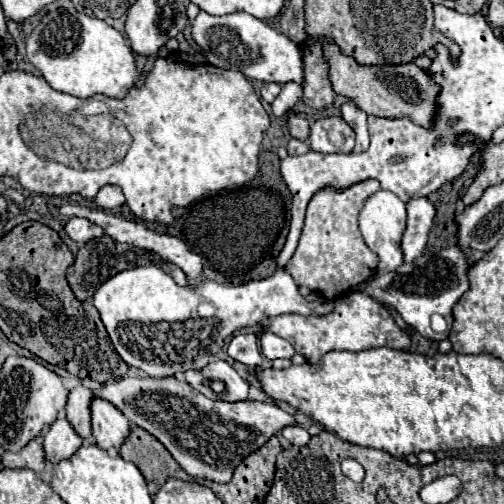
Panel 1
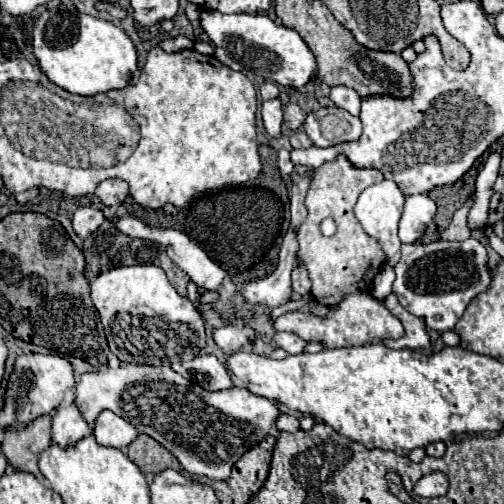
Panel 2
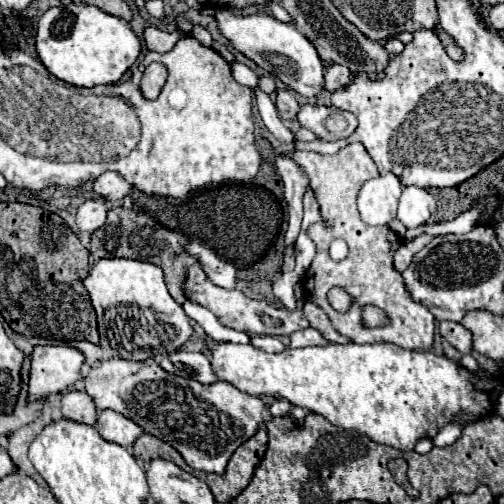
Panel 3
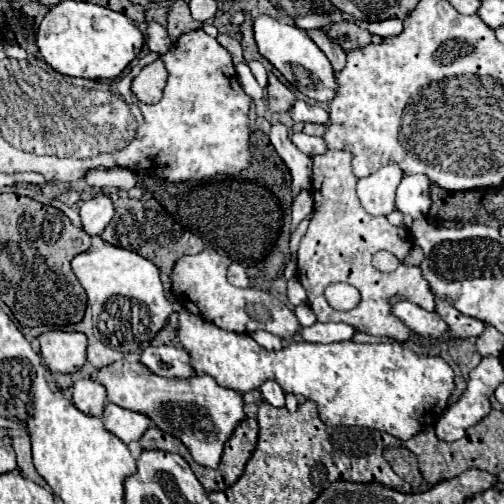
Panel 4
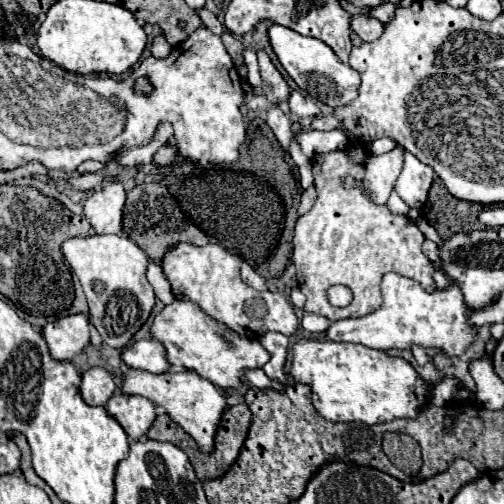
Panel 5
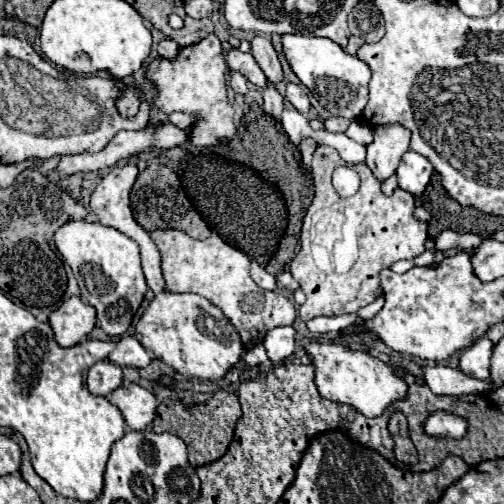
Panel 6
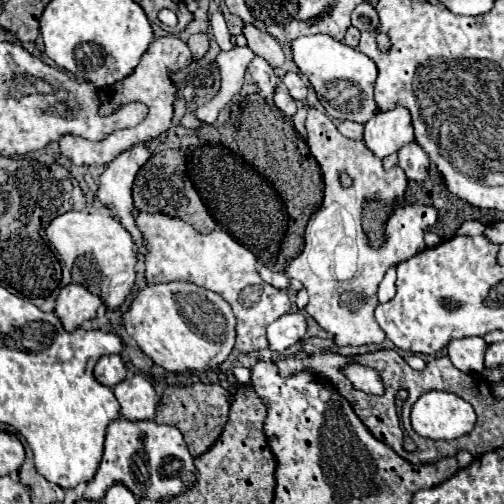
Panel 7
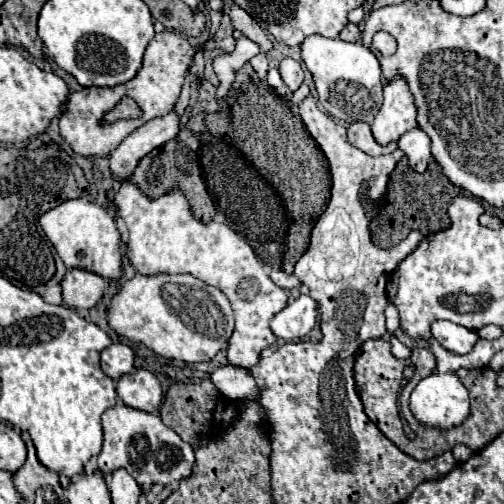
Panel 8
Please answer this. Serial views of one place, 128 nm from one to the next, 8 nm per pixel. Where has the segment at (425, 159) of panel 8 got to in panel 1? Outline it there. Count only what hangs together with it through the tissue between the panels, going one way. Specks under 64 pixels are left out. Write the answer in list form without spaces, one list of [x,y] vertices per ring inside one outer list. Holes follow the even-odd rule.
[[[414,198],[406,204],[406,208],[408,208],[408,226],[402,238],[402,254],[404,264],[410,264],[424,254],[436,210],[428,202],[428,198]]]

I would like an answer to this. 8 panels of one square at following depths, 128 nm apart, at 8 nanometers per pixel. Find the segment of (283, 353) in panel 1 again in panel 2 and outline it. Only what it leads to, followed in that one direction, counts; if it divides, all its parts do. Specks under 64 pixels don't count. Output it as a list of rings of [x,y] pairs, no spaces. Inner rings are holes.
[[[276,332],[274,334],[274,342],[278,348],[286,350],[288,354],[300,354],[304,350],[304,340],[300,340],[300,336],[296,334],[288,334],[288,332]]]

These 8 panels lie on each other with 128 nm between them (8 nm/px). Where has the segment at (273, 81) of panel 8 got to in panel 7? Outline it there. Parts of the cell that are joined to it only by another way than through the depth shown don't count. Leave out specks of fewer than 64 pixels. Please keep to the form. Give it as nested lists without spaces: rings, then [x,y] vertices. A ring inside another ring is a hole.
[[[282,84],[276,88],[274,104],[276,104],[278,110],[284,112],[288,118],[292,118],[292,116],[296,114],[296,100],[292,100],[292,96],[288,96],[288,90],[284,90]]]

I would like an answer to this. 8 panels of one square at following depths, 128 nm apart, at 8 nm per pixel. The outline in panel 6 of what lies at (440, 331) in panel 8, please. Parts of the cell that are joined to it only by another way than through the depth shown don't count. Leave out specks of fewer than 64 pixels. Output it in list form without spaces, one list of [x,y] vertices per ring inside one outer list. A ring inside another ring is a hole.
[[[484,336],[464,350],[460,356],[460,370],[478,380],[490,380],[490,356],[494,344]]]

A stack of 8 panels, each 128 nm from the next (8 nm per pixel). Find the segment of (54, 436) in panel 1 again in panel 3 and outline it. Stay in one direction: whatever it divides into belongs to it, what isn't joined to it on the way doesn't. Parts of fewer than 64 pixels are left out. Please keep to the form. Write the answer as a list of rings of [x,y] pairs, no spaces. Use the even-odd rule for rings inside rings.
[[[76,390],[66,392],[62,396],[60,410],[66,420],[74,420],[74,422],[88,424],[88,426],[96,424],[96,408],[86,392],[76,392]]]

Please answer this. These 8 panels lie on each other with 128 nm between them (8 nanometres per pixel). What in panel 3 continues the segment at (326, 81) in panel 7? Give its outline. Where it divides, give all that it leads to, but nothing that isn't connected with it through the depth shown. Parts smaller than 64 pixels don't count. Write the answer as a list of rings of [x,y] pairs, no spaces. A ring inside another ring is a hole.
[[[230,10],[214,12],[220,34],[230,42],[230,46],[258,64],[264,72],[280,78],[288,88],[302,96],[316,96],[324,86],[324,66],[318,58],[316,48],[302,36],[292,24],[278,22],[270,14],[234,14]]]

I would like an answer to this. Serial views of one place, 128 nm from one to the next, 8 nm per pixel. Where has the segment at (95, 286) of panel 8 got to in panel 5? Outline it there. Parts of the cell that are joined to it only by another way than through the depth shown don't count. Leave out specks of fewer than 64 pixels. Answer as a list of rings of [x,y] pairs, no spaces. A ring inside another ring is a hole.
[[[84,314],[64,316],[48,322],[42,328],[42,336],[48,344],[50,356],[60,362],[68,362],[78,356],[90,342],[90,320]]]

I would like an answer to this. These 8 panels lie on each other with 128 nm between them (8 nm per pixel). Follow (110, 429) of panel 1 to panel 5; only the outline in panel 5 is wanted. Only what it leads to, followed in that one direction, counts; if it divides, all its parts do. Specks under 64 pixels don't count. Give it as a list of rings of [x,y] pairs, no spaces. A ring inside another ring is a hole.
[[[120,392],[108,400],[106,410],[134,440],[140,440],[156,418],[156,408],[150,400],[142,396],[124,396]]]

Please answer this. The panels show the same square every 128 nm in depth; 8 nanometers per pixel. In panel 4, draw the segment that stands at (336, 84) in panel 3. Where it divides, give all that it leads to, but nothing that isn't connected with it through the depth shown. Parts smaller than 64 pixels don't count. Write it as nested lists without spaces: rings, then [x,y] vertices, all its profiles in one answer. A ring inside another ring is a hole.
[[[310,30],[308,36],[310,36],[310,38],[316,42],[316,46],[326,54],[326,58],[330,60],[334,72],[340,74],[340,70],[342,70],[344,64],[346,64],[346,54],[344,54],[344,50],[342,50],[338,44],[332,44],[332,40],[328,40],[328,36],[324,36],[324,32],[320,32],[320,30]]]

